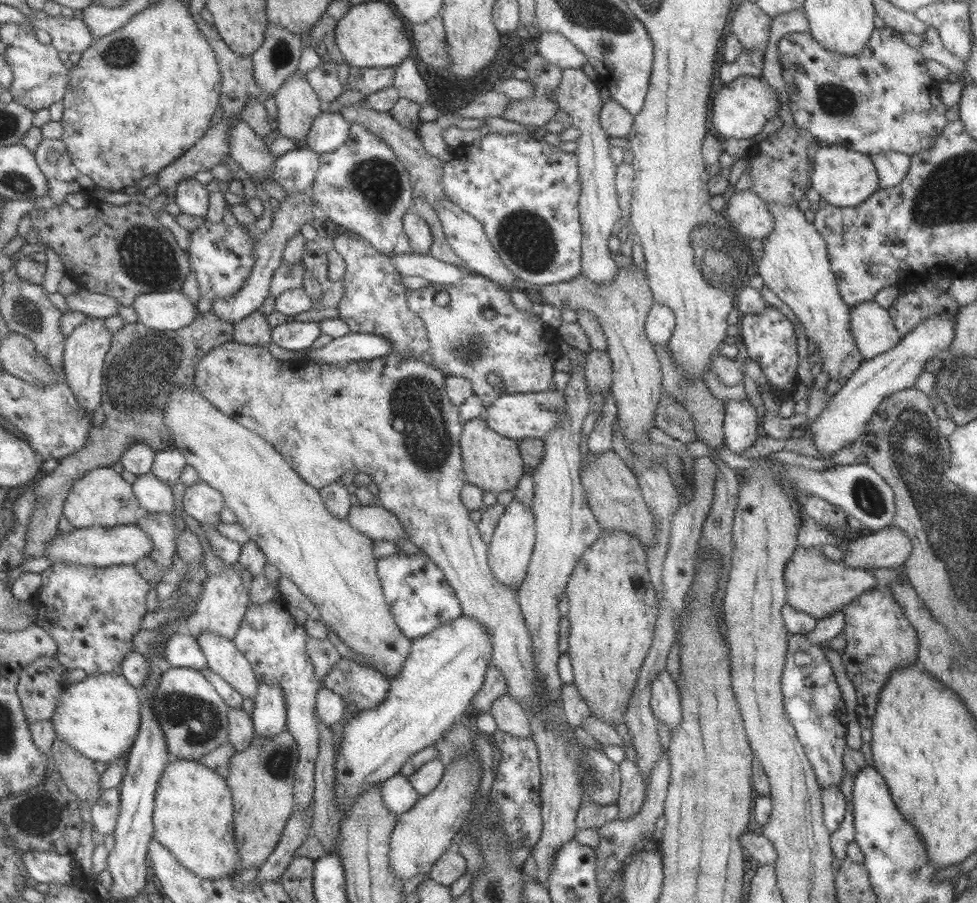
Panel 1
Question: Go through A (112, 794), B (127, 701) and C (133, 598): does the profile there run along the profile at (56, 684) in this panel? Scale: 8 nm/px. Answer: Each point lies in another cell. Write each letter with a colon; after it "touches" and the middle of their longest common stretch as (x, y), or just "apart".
A: apart
B: touches (59, 701)
C: touches (61, 663)

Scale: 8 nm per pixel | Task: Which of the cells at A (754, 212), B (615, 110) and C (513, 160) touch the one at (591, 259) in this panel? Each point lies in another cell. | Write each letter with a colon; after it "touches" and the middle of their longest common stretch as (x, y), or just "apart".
A: apart
B: touches (599, 120)
C: touches (577, 211)

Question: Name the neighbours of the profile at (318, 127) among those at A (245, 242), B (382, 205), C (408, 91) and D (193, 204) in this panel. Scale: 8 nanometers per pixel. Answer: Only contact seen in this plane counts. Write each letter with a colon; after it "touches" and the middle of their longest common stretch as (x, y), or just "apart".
A: apart
B: touches (340, 144)
C: apart
D: apart

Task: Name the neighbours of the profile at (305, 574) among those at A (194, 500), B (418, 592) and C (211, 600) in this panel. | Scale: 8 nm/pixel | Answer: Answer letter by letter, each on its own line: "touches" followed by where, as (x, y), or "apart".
A: touches (214, 489)
B: touches (387, 605)
C: apart

